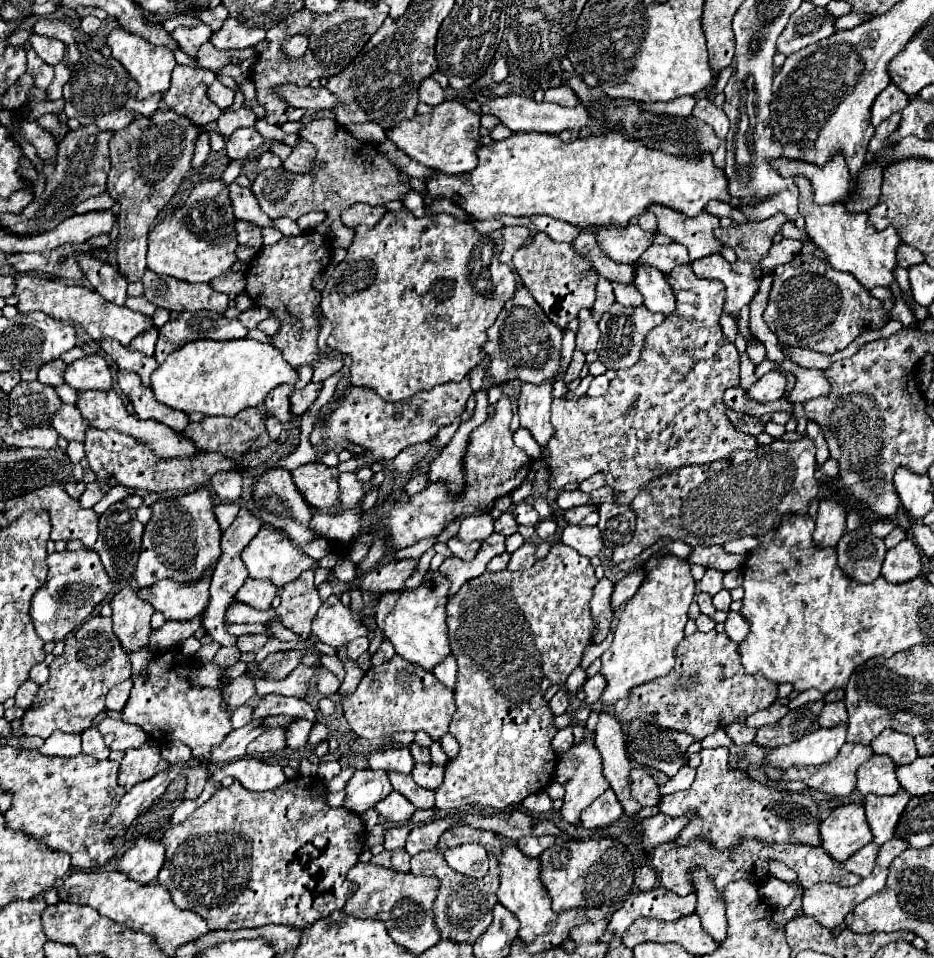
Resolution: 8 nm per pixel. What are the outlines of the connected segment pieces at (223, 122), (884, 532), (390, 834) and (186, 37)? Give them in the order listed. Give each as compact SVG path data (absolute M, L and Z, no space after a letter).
M244 107L235 111L225 111L221 113L221 117L217 119L217 125L219 125L219 131L223 137L231 137L231 133L235 129L242 127L253 127L257 117L251 109Z
M881 519L881 521L873 523L871 531L873 531L873 535L877 535L877 537L887 537L895 527L897 527L897 525L895 525L891 519Z
M408 824L387 829L387 831L385 831L385 849L391 851L405 847L410 830L411 826Z
M197 23L195 27L177 27L171 37L173 41L179 45L179 49L183 49L187 55L195 55L199 51L199 47L209 39L211 35L211 27L205 23Z

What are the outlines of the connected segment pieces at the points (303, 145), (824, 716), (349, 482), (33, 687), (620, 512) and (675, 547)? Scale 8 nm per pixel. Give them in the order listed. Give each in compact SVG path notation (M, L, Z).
M299 139L299 143L293 147L293 153L287 161L283 161L283 167L293 173L309 173L313 171L313 159L315 159L315 147L309 141Z
M843 701L835 703L825 703L821 715L819 715L819 725L821 727L835 727L839 723L847 723L847 709Z
M379 471L379 473L373 473L373 477L369 481L359 481L355 477L355 473L341 473L339 475L339 503L337 507L341 511L347 511L347 509L353 509L355 505L359 505L365 497L367 491L371 491L373 487L381 485L385 479L385 473Z
M25 681L25 683L19 687L17 695L15 695L17 705L19 705L21 709L27 709L27 707L33 703L33 699L35 699L37 689L39 689L39 685L37 685L37 683L33 683L33 681Z
M603 503L599 507L599 529L603 535L603 543L609 549L625 545L633 539L635 529L635 513L631 507L617 507L615 503Z
M673 541L673 543L669 543L669 545L665 545L659 553L663 553L663 551L669 551L669 553L673 553L673 555L677 555L677 557L683 557L683 559L687 559L691 553L689 551L693 551L693 547L689 547L687 543L683 543L683 541Z

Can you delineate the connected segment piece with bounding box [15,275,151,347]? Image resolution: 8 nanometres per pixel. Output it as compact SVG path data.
M21 275L21 279L15 281L15 295L19 299L17 303L17 311L27 315L31 311L43 311L47 313L49 317L55 317L55 319L63 319L63 321L75 321L79 323L95 341L103 341L103 339L115 339L119 341L121 345L129 345L133 337L137 337L141 331L147 331L151 327L151 319L145 317L143 313L137 313L137 311L131 311L127 307L117 307L105 299L101 299L101 295L97 295L97 291L89 289L89 287L83 287L83 285L67 285L67 283L57 283L55 279L51 277L31 277L31 275Z

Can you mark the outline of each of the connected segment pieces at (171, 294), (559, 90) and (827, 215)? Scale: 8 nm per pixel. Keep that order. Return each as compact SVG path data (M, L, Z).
M145 273L143 279L145 297L167 311L215 311L225 313L229 307L229 295L217 293L209 283L187 283L165 275Z
M567 85L553 87L553 89L545 89L545 101L559 103L563 107L575 107L577 105L577 97L573 95L573 91Z
M797 177L795 185L799 189L799 213L805 217L807 231L817 247L821 247L823 253L827 253L829 263L835 269L851 273L859 283L867 289L881 285L889 287L893 279L893 269L897 267L897 247L901 243L895 227L887 227L883 231L877 231L869 223L869 213L849 213L841 201L829 203L829 205L817 205L813 201L813 191L809 189L807 177Z

